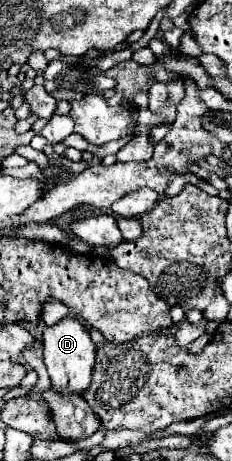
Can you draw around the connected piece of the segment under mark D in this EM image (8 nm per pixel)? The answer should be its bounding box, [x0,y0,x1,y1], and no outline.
[43,317,97,395]

